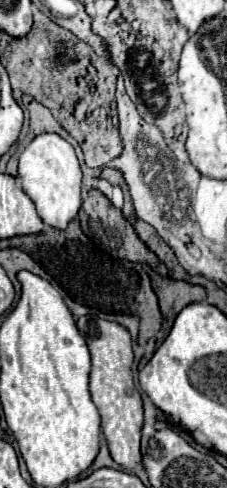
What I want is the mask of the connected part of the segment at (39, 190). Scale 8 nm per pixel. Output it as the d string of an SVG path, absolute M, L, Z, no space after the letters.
M54 133L38 135L20 155L18 177L22 189L34 201L36 211L46 227L66 229L68 223L78 215L82 205L82 197L80 197L82 171L74 147L60 135Z

